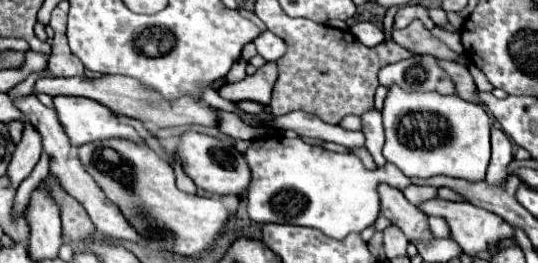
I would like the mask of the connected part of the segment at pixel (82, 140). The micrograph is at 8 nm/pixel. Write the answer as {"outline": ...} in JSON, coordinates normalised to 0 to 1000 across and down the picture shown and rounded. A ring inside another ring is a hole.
{"outline":[[[99,369],[99,399],[102,399],[106,445],[110,445],[110,468],[113,468],[121,513],[128,521],[132,551],[139,551],[139,559],[169,544],[169,536],[206,529],[206,521],[266,536],[243,475],[221,468],[221,452],[214,445],[214,430],[206,414],[199,414],[195,399],[188,399],[188,392],[173,384],[173,376],[158,376],[158,369]]]}

